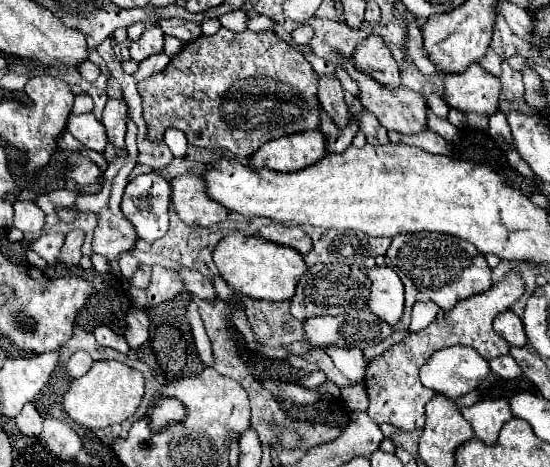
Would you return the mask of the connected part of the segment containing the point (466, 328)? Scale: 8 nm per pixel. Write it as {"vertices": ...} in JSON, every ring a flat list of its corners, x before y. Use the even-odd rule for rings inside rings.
{"vertices":[[509,272,503,280,493,284,487,292,481,292,463,302,457,302,451,312,439,312,437,318,425,330,411,334,411,338,407,338,403,346,391,346,381,356,377,356,373,362,369,362,367,376,365,376,365,388,369,394,367,414,377,424,387,422,399,430,419,430,425,424,425,404,435,396,433,390,425,388,419,382,419,368,427,362,427,358,433,352,453,346,453,344,471,346,485,360,509,352,507,342,503,342,503,338,499,338,493,332,491,322,497,314,507,312,521,298,523,292,525,292,525,282,521,274]]}

